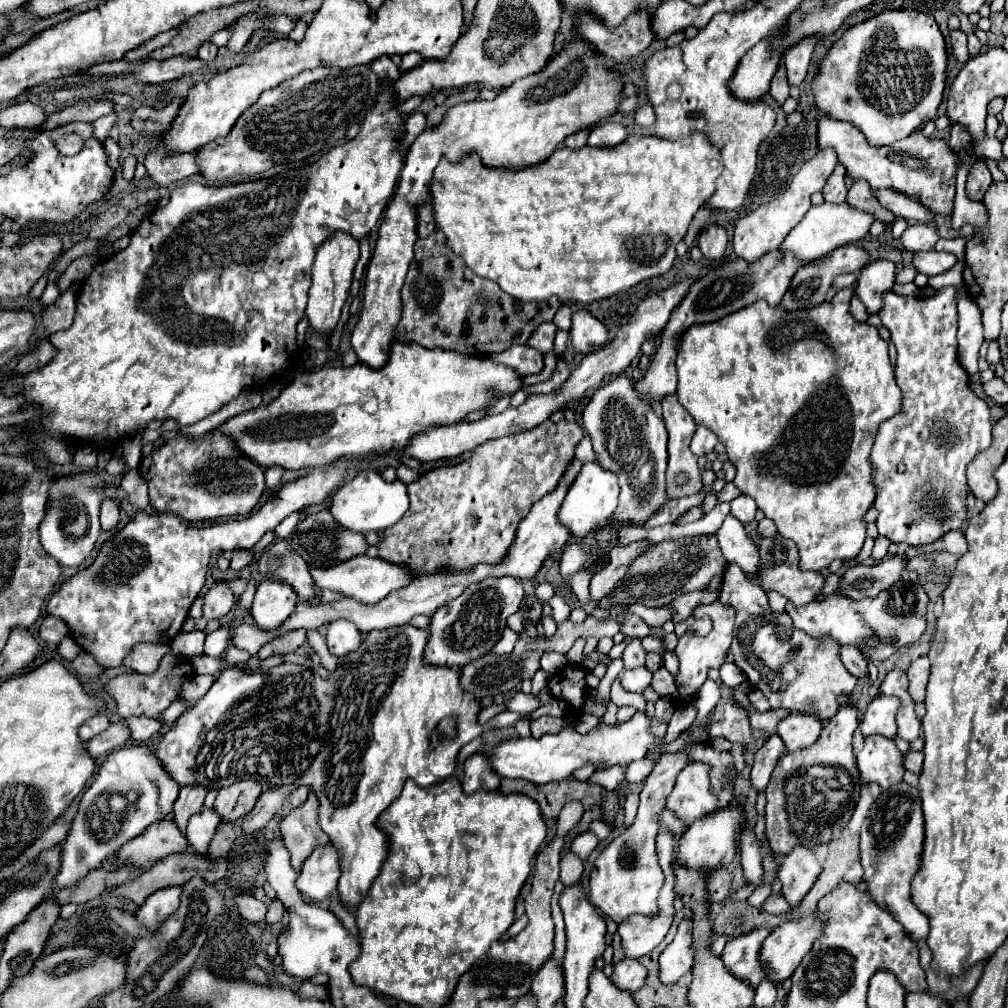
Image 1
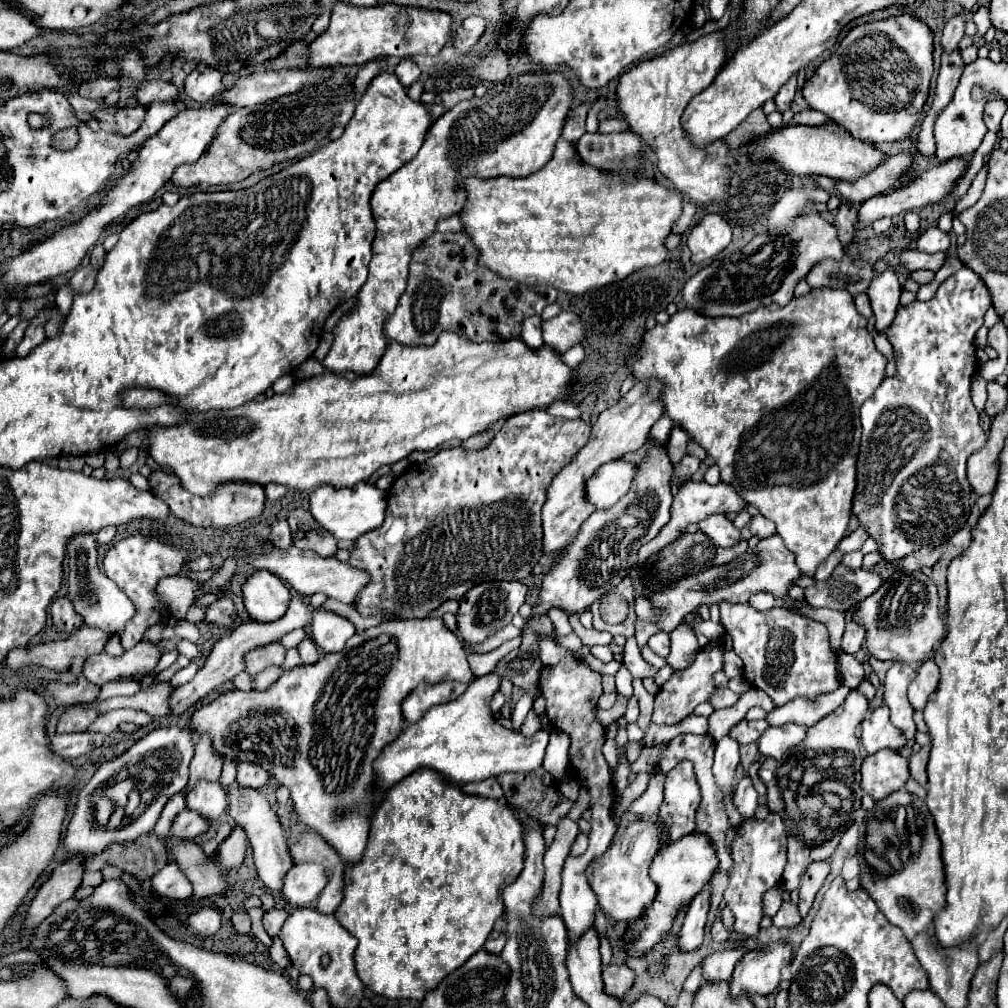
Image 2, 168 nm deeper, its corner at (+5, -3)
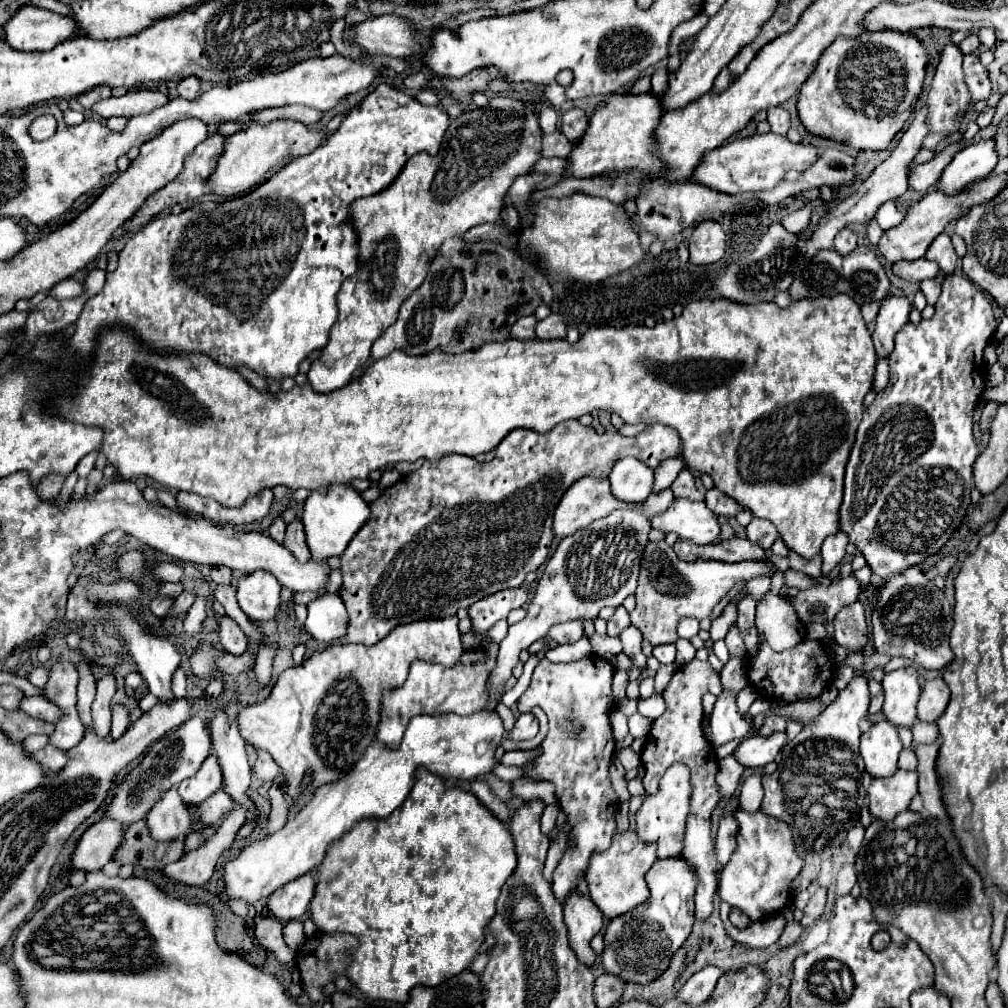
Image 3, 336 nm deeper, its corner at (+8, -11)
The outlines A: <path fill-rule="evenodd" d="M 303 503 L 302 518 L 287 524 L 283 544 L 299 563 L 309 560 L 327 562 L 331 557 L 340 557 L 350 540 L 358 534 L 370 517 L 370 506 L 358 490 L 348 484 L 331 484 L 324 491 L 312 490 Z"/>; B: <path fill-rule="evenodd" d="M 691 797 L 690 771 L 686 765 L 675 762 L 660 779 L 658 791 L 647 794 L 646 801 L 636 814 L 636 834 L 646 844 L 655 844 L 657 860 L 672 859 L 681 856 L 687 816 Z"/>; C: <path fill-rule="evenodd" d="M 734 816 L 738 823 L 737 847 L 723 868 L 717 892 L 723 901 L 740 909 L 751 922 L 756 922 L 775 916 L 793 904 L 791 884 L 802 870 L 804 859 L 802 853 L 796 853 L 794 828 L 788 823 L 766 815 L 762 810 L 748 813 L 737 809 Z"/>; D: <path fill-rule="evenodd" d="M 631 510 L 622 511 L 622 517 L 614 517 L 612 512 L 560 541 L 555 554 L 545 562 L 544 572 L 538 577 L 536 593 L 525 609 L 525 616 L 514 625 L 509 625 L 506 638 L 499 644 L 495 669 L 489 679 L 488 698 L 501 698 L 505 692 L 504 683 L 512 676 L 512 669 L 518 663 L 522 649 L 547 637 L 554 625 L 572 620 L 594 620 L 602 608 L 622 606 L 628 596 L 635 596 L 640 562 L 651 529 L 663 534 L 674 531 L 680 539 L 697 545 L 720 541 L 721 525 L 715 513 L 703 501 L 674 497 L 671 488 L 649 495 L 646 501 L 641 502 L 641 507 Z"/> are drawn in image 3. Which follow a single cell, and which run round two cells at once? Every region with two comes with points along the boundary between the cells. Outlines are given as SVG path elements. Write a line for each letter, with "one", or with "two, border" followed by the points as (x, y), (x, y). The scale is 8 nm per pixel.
A: two, border (301, 520), (305, 540), (310, 559)
B: one
C: one
D: two, border (675, 498), (662, 512), (656, 513), (648, 519), (653, 528)

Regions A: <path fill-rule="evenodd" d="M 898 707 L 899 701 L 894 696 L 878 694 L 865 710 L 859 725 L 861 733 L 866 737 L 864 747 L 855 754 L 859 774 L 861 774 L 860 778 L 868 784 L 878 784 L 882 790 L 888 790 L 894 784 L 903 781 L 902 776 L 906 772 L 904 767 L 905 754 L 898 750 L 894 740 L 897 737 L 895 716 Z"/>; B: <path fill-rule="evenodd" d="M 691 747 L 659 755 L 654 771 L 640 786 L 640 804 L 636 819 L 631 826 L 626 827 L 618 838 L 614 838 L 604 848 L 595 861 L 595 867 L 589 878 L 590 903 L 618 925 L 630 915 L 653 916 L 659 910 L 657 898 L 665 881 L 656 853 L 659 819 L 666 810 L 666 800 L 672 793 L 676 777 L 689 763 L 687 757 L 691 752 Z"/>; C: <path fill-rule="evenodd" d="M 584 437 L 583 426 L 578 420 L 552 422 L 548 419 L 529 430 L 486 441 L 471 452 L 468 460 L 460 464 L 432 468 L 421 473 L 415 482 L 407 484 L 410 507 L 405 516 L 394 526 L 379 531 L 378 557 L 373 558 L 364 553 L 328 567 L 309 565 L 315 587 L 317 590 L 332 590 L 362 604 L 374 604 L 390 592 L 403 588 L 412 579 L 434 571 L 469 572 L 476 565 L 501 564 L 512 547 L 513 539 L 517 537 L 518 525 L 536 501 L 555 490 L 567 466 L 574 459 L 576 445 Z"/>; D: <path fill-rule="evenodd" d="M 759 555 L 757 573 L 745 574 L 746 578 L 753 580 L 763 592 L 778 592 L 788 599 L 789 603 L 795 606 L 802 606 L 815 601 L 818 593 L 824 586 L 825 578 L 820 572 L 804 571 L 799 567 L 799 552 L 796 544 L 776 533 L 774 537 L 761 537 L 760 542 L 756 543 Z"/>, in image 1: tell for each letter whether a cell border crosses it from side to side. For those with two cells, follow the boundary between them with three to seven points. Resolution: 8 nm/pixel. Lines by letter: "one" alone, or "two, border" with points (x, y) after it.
A: two, border (866, 737), (878, 734), (893, 739)
B: one
C: two, border (378, 557), (403, 566), (413, 578)
D: one

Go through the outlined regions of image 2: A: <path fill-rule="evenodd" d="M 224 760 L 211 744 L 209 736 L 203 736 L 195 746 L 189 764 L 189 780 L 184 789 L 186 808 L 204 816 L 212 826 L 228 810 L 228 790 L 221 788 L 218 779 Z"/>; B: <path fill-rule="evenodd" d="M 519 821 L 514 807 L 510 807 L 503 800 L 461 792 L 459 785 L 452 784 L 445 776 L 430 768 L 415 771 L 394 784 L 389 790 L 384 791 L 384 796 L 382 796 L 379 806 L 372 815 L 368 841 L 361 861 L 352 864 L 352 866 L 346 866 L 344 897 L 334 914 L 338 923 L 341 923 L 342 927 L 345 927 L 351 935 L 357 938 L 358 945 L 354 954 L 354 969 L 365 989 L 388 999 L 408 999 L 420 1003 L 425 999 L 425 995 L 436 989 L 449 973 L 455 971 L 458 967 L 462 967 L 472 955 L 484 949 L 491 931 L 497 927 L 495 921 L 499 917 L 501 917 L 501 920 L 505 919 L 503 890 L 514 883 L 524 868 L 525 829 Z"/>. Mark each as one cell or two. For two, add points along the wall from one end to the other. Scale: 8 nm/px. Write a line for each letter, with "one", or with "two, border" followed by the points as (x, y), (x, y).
A: two, border (217, 782), (201, 779), (188, 791), (184, 792)
B: one

